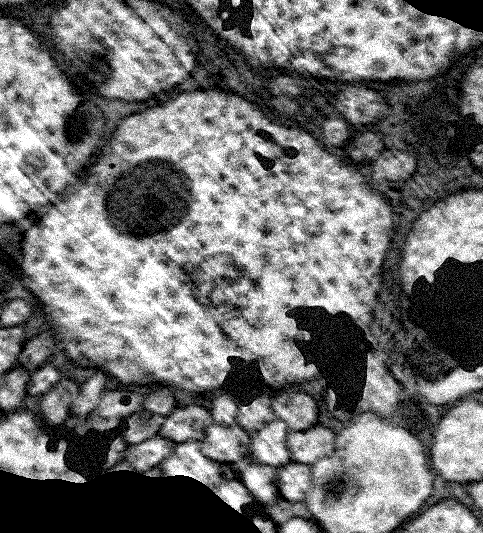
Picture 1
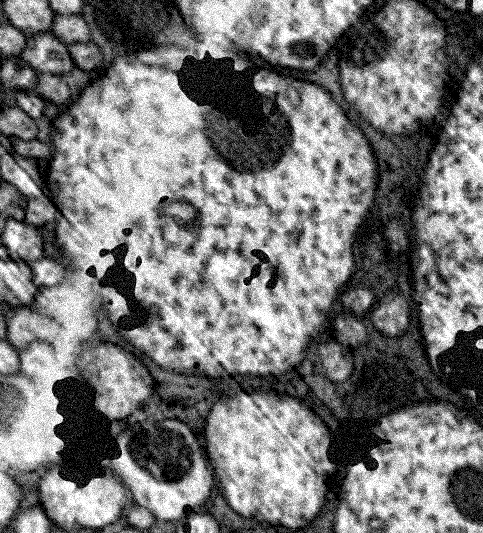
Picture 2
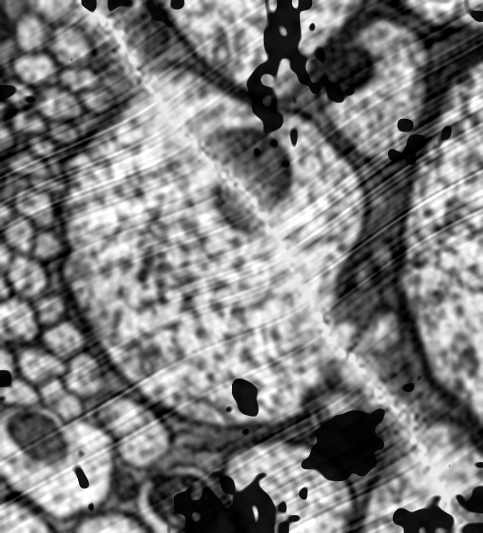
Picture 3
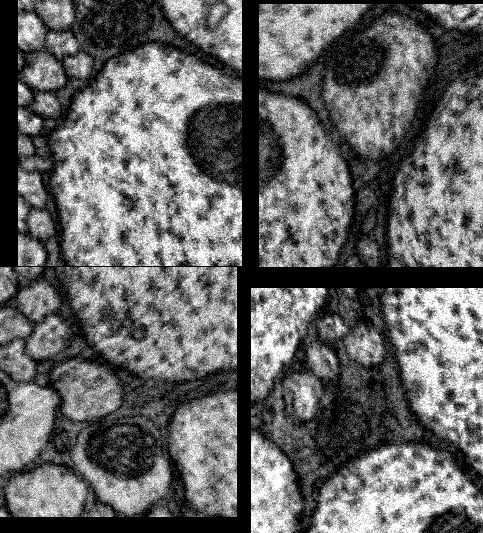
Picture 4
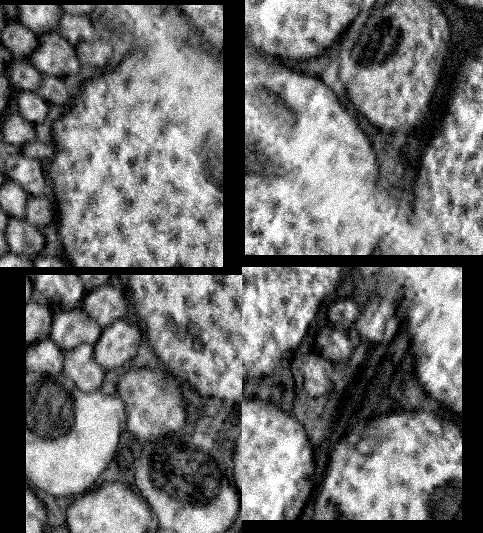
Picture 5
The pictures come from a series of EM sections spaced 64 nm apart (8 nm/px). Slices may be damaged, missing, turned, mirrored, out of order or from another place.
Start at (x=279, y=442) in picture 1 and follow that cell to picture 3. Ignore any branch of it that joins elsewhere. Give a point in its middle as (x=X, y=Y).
(x=37, y=363)

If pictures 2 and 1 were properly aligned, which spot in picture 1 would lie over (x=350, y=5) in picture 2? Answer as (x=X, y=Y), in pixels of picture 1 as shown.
(x=40, y=69)

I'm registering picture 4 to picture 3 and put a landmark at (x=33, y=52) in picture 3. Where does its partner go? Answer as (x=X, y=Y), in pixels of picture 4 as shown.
(x=22, y=13)

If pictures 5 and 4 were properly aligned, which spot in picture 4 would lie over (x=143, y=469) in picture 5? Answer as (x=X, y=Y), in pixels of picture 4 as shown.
(x=79, y=446)

